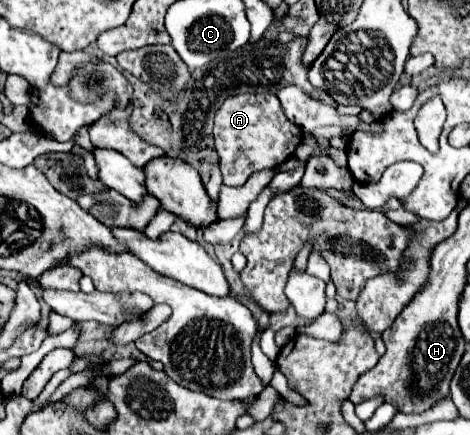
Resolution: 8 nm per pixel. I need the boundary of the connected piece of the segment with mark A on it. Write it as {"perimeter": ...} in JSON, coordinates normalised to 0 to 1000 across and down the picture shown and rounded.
{"perimeter":[[[513,214],[489,221],[464,248],[455,271],[455,322],[477,423],[515,428],[536,395],[591,386],[613,368],[613,359],[626,359],[626,345],[643,322],[643,303],[604,267],[604,248],[596,248],[587,216]]]}

